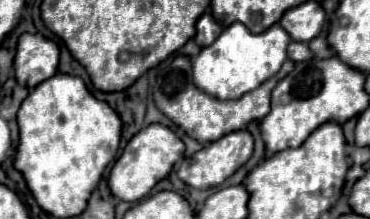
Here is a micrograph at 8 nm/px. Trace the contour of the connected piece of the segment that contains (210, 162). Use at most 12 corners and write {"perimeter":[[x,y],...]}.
{"perimeter":[[233,131],[177,165],[193,189],[219,187],[253,155]]}

